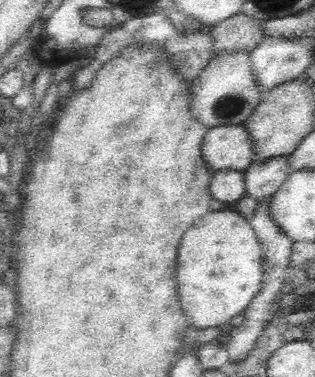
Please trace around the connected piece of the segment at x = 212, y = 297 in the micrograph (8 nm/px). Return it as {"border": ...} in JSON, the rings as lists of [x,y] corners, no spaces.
{"border":[[[232,210],[208,211],[182,236],[178,246],[178,296],[192,328],[230,322],[260,290],[264,270],[262,249],[248,219]]]}

